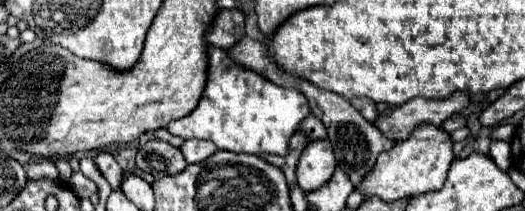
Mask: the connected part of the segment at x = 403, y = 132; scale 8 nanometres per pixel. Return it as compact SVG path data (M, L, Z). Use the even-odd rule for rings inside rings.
M454 93L452 97L446 97L442 101L416 97L404 103L402 107L396 107L394 111L390 111L386 117L380 115L376 119L376 127L386 137L394 141L402 141L402 139L408 139L418 125L432 123L440 127L452 115L462 113L468 105L470 105L468 93Z

